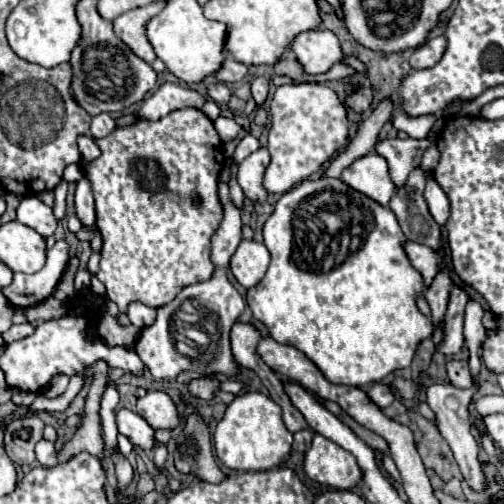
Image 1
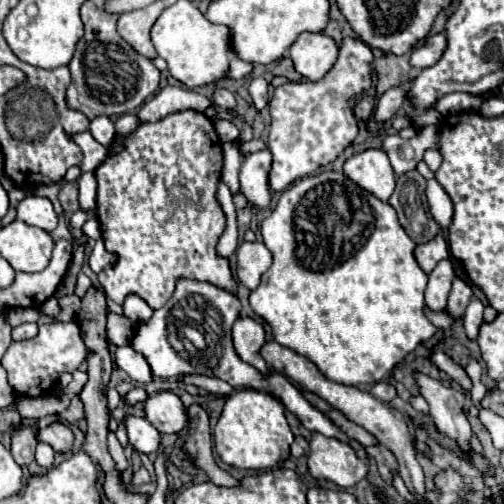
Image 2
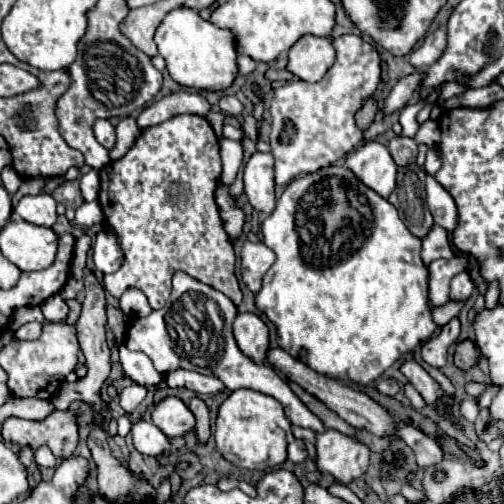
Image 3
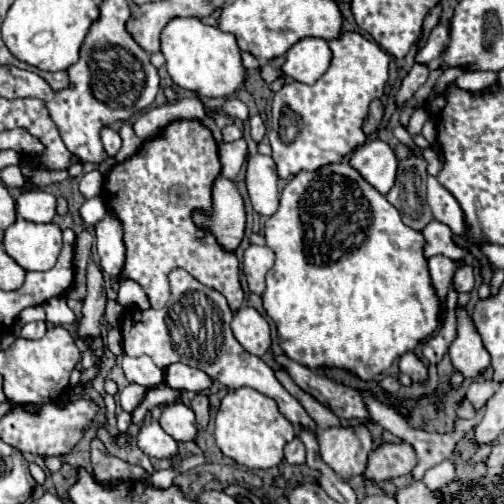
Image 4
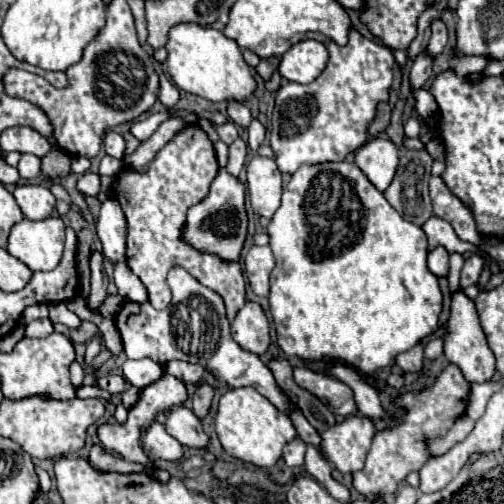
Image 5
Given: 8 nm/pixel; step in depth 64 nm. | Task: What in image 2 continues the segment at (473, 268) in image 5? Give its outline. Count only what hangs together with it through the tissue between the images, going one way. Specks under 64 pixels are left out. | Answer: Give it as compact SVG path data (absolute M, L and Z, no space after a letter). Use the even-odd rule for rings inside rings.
M456 278L452 282L452 290L450 290L450 296L448 296L448 312L454 316L454 318L460 318L468 306L472 298L472 288L466 280L462 278Z

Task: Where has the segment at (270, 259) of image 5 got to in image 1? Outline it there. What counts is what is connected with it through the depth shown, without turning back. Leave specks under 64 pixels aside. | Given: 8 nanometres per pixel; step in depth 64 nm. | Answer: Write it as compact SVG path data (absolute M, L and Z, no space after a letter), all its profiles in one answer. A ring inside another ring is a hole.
M242 240L230 260L232 274L244 288L256 286L262 280L264 272L268 270L268 264L270 264L270 252L266 250L264 244L254 240L250 242Z

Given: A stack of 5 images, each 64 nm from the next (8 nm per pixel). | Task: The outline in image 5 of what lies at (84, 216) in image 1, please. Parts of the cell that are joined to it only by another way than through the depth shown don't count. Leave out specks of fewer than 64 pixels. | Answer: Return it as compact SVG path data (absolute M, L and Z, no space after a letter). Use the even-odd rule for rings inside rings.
M86 172L80 176L76 188L84 194L84 196L98 196L100 192L100 176L94 172Z

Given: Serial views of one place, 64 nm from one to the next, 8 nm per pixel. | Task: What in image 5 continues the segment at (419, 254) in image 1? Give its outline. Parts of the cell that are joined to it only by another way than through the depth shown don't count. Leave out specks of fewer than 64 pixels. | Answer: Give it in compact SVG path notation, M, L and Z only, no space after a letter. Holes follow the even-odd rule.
M430 216L422 230L426 232L428 236L428 248L436 248L436 246L444 246L448 252L476 252L478 248L469 242L462 242L458 240L458 236L454 234L452 226L446 222L446 220L440 220L438 216Z

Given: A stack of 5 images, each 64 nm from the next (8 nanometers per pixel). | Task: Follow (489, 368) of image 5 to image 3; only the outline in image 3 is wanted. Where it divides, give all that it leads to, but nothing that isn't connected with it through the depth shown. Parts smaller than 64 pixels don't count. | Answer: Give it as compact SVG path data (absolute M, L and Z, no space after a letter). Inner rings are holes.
M466 338L462 342L458 342L456 346L456 352L454 352L454 364L460 368L460 370L472 370L480 360L482 360L482 352L478 350L476 342Z

